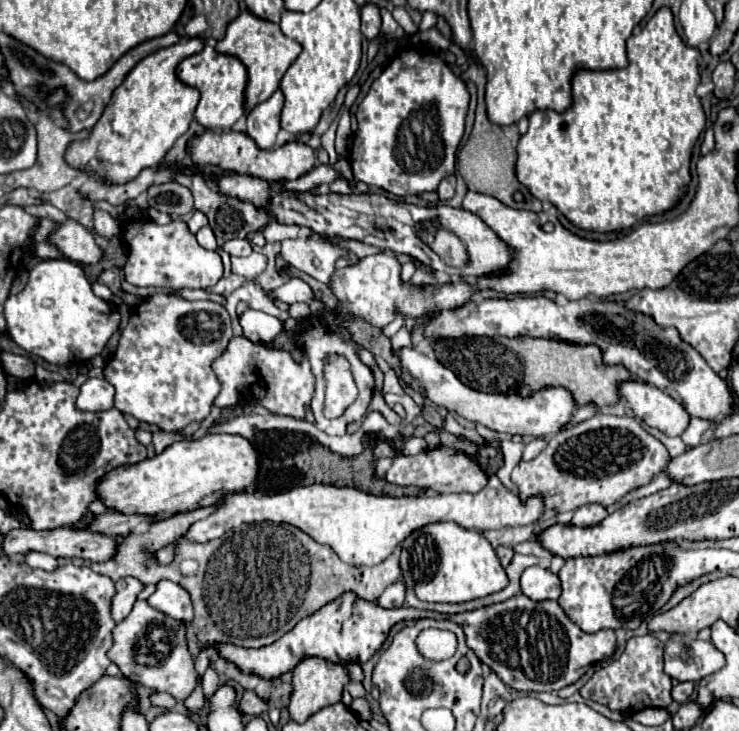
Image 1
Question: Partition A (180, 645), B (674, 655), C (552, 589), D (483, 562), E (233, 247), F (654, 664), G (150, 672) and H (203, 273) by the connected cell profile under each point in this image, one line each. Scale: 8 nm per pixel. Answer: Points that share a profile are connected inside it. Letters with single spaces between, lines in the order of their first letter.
A G
B
C
D
E
F
H

